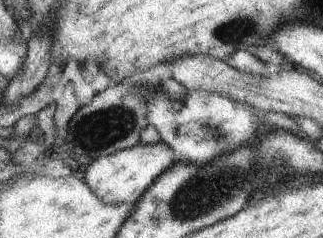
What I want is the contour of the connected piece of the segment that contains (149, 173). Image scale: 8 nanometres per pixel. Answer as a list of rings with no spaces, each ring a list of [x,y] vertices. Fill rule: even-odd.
[[[163,141],[152,146],[139,144],[131,149],[98,157],[87,168],[78,171],[78,174],[103,203],[107,205],[119,205],[119,203],[133,205],[155,183],[155,179],[159,175],[163,175],[175,161],[177,161],[177,157],[175,157],[174,151]]]

